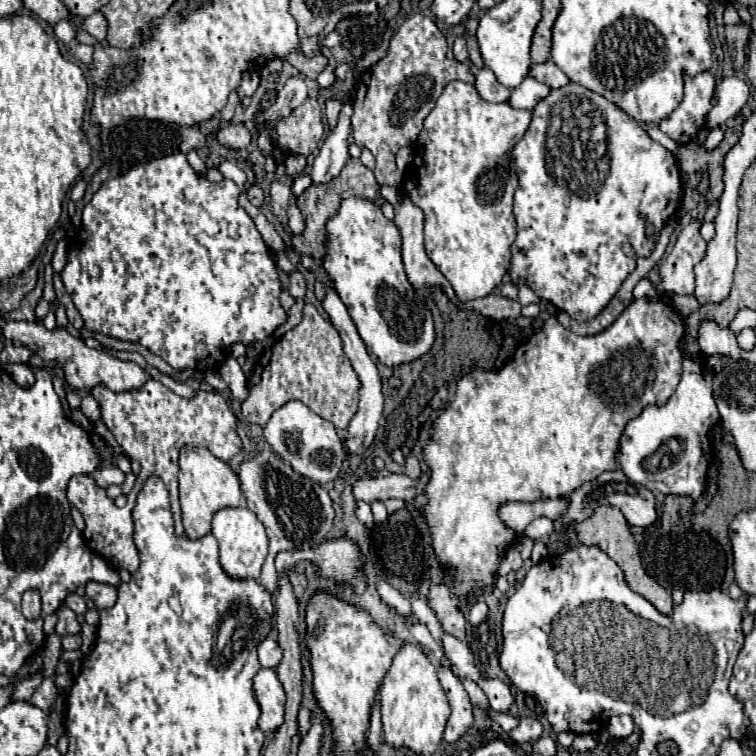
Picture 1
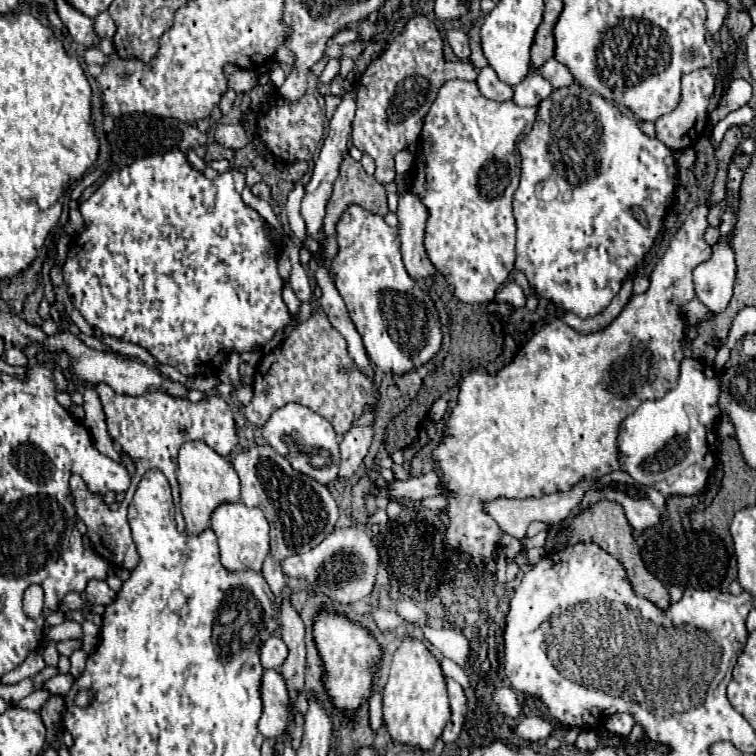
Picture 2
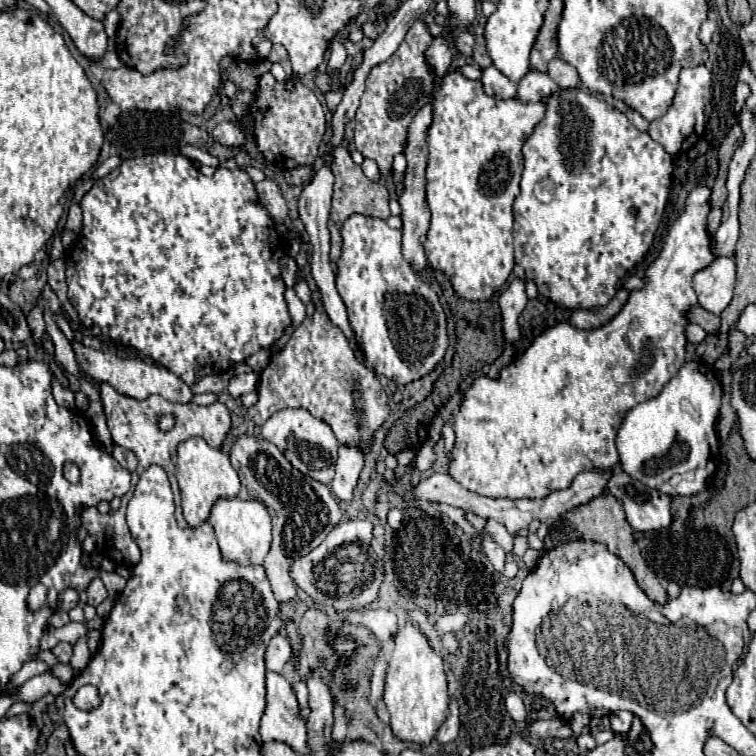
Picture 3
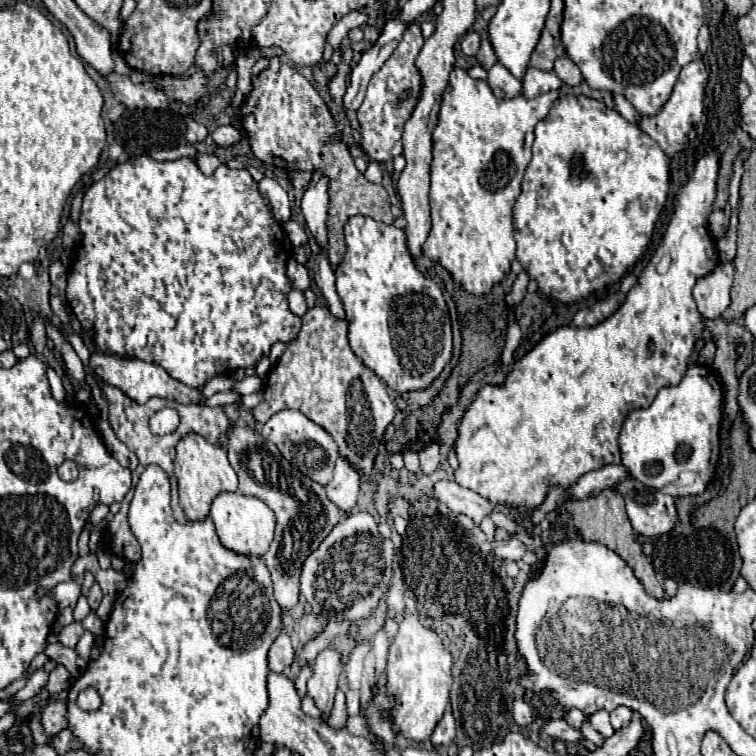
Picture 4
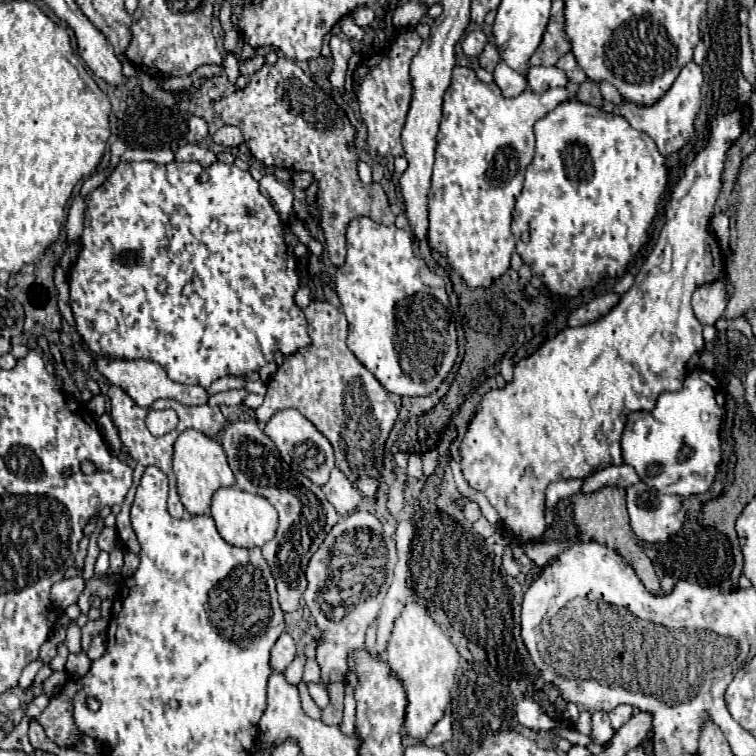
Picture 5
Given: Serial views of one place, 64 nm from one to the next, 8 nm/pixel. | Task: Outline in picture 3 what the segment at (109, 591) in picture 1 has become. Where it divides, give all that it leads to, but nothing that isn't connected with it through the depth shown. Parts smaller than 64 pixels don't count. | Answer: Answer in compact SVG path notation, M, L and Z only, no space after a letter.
M94 578L94 580L90 582L90 586L86 588L86 594L88 594L88 604L90 604L90 606L98 606L98 604L108 596L104 584L100 582L100 578Z

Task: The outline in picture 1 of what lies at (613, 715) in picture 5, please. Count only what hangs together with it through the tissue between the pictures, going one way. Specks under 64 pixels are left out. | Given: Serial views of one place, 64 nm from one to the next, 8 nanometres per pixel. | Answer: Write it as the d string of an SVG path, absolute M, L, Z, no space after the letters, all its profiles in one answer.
M612 716L608 720L608 732L614 736L614 738L628 738L634 730L634 722L632 722L632 716Z

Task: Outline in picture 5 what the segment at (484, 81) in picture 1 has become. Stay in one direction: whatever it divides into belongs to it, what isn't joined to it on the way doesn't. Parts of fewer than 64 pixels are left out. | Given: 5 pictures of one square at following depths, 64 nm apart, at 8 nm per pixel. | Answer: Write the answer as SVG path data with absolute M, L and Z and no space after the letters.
M500 62L494 70L494 82L498 84L498 88L502 90L504 96L514 98L518 94L522 94L528 88L528 80L524 74L512 70L508 64Z

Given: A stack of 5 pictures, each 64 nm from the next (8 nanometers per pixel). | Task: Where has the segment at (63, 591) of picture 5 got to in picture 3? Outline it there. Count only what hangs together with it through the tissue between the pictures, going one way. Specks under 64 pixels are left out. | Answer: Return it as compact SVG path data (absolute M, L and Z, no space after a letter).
M74 588L62 590L62 594L58 598L58 604L60 604L62 610L72 610L78 604L78 590L74 590Z

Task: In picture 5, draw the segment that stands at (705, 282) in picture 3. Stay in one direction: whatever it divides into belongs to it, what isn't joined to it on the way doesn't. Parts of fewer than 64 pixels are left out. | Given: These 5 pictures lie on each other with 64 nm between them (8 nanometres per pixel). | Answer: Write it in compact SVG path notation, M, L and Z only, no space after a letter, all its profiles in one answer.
M720 278L716 280L716 284L706 284L704 288L698 288L694 292L692 308L702 326L714 326L720 320L728 302L724 296L724 284L726 280Z

